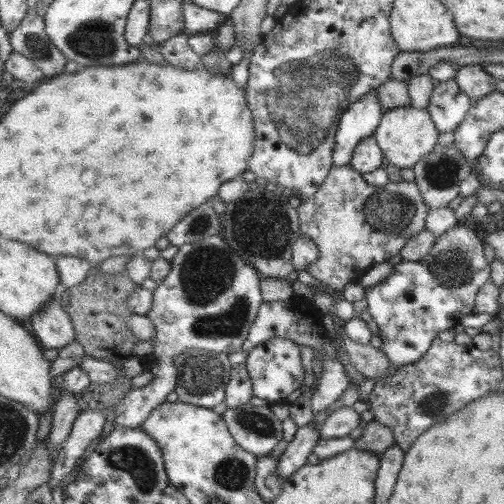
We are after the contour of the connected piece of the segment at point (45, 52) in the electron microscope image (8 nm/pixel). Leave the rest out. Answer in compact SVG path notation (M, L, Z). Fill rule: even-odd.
M30 9L22 24L11 32L15 51L24 54L38 64L46 75L66 72L69 59L54 44L47 31L47 20L36 9Z

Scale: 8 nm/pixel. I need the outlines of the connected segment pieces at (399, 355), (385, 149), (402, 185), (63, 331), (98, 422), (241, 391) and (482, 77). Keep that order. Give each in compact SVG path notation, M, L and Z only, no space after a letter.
M463 221L444 231L430 249L430 252L417 261L400 261L394 265L390 276L374 287L365 288L367 309L379 328L382 340L381 349L392 364L407 365L422 358L431 342L440 332L460 324L462 317L472 314L478 291L491 280L491 265L484 257L483 241L467 227Z
M408 105L384 110L373 137L381 148L384 158L401 169L413 168L422 157L430 154L438 143L439 133L426 109Z
M333 165L327 177L318 188L315 196L303 199L298 207L299 230L309 236L319 248L318 258L307 268L314 278L328 284L336 294L341 294L348 282L357 280L365 271L375 264L386 261L399 254L406 241L426 228L429 206L424 202L415 182L393 182L386 186L374 186L365 182L362 173L346 166Z
M59 300L48 303L30 319L34 335L47 349L61 349L77 340L73 318Z
M98 410L84 412L78 417L72 435L64 445L63 453L57 458L50 482L53 487L64 482L70 474L74 473L78 461L88 453L88 448L94 444L94 440L102 437L104 428L108 424L106 421L105 414Z
M243 348L238 352L229 353L230 380L226 383L225 403L228 408L238 408L248 404L253 394L253 385L246 368L247 354Z
M480 64L464 65L458 68L453 79L460 86L460 90L473 101L496 90L494 82L498 81Z

